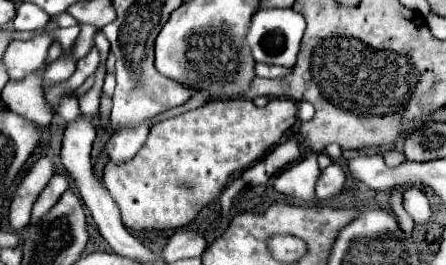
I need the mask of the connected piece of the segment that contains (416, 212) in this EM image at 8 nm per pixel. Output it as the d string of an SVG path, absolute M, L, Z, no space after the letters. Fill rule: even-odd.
M418 187L404 189L404 209L412 215L416 223L426 223L430 219L430 205L426 195Z

